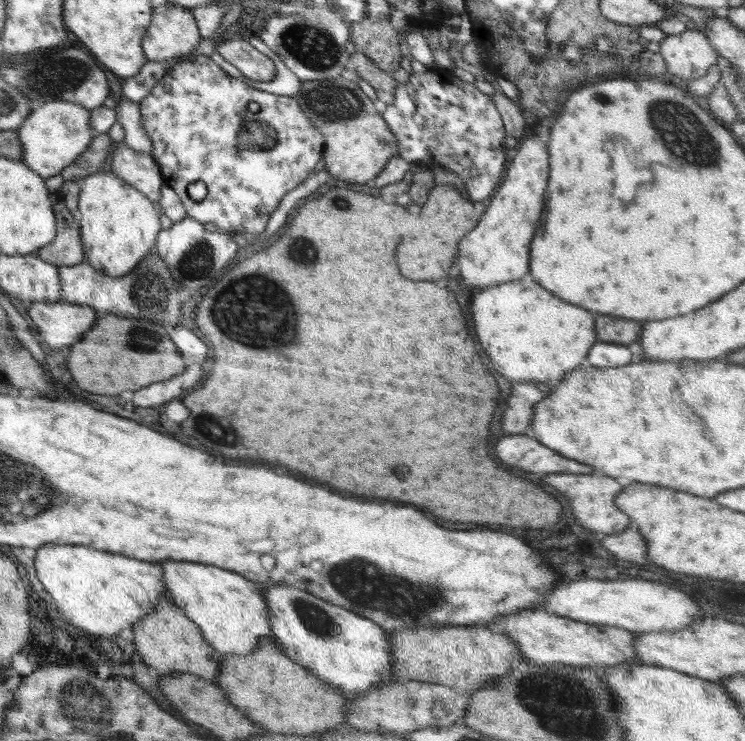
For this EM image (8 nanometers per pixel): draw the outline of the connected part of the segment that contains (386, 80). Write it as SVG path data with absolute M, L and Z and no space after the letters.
M359 52L351 54L348 68L356 69L360 77L370 83L377 94L381 107L394 102L398 81L391 74L375 66L372 59Z

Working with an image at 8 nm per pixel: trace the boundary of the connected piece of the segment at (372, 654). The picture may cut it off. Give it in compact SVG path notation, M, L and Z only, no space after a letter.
M262 583L258 586L262 588L262 598L268 604L270 632L282 646L285 656L296 664L305 666L320 680L336 686L342 696L356 697L377 683L397 680L394 674L394 662L391 658L392 644L388 640L388 633L373 620L358 616L358 613L346 610L298 588L280 584L264 586Z

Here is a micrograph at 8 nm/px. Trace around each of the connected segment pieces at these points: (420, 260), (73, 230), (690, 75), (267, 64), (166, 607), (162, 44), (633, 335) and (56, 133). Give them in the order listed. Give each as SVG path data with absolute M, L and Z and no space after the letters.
M435 185L428 200L417 215L410 216L408 232L398 242L398 266L400 272L410 280L438 280L444 278L458 254L458 242L472 230L481 218L474 209L474 203L464 199L456 187Z
M60 190L50 192L50 200L52 200L52 208L56 215L56 236L50 244L37 249L37 255L57 267L72 266L84 262L79 223L66 208Z
M693 26L680 35L668 35L660 43L659 54L665 60L668 73L685 78L687 81L706 75L708 70L718 63L718 54L709 46L706 36Z
M224 40L217 44L215 52L230 62L239 75L246 79L268 82L276 76L277 71L273 60L258 52L248 40Z
M168 591L158 599L152 613L144 615L138 623L134 623L132 636L134 636L133 644L142 657L142 662L155 668L159 675L190 673L204 680L213 682L217 680L222 665L222 654L204 640L198 625L172 602Z
M170 1L153 8L150 27L146 28L146 35L142 40L142 49L148 62L160 62L176 57L184 58L196 50L200 45L201 37L196 19L190 10L191 8Z
M596 314L594 320L596 326L596 340L628 345L637 342L642 332L642 322L638 320L626 320L616 316L602 316Z
M56 100L44 103L24 120L18 131L22 143L22 163L30 167L42 179L60 175L63 168L70 166L86 150L95 136L90 125L90 109L80 104Z

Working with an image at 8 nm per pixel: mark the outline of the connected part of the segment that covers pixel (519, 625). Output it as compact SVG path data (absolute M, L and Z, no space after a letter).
M543 608L522 609L516 613L500 615L487 626L492 632L504 634L516 644L521 656L534 664L574 664L574 666L614 666L618 663L636 663L634 648L635 634L620 627L583 623L545 611Z

